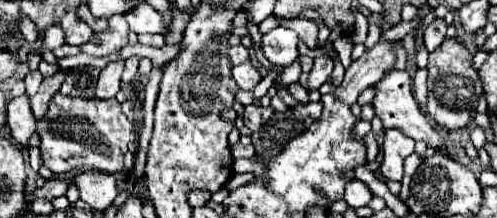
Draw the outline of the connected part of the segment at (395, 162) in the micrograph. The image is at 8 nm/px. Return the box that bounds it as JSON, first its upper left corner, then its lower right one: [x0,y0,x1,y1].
[379,130,415,180]

